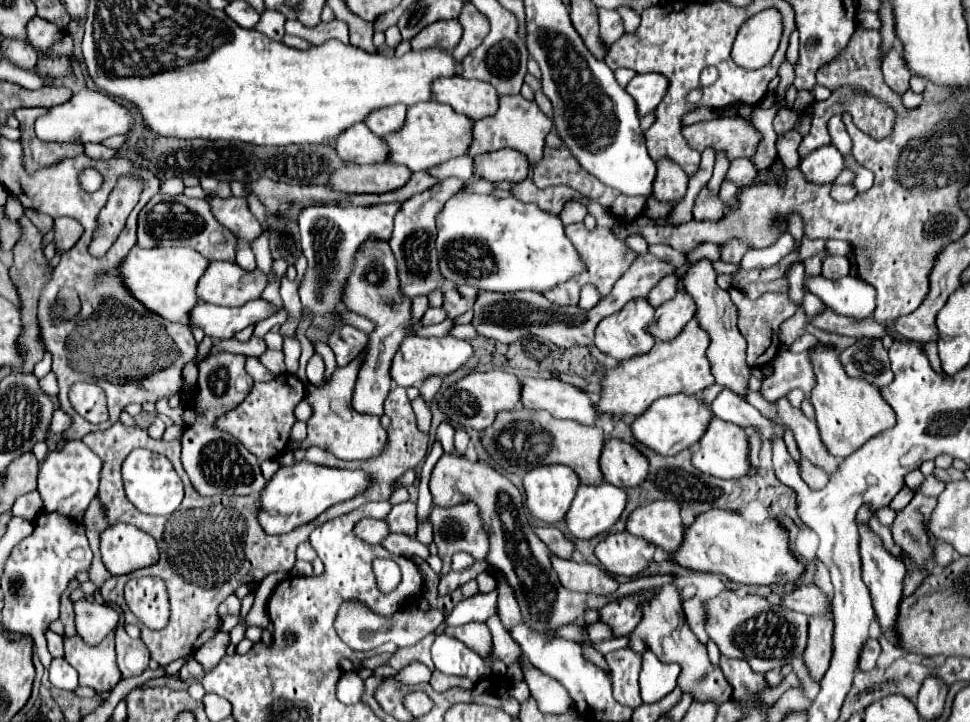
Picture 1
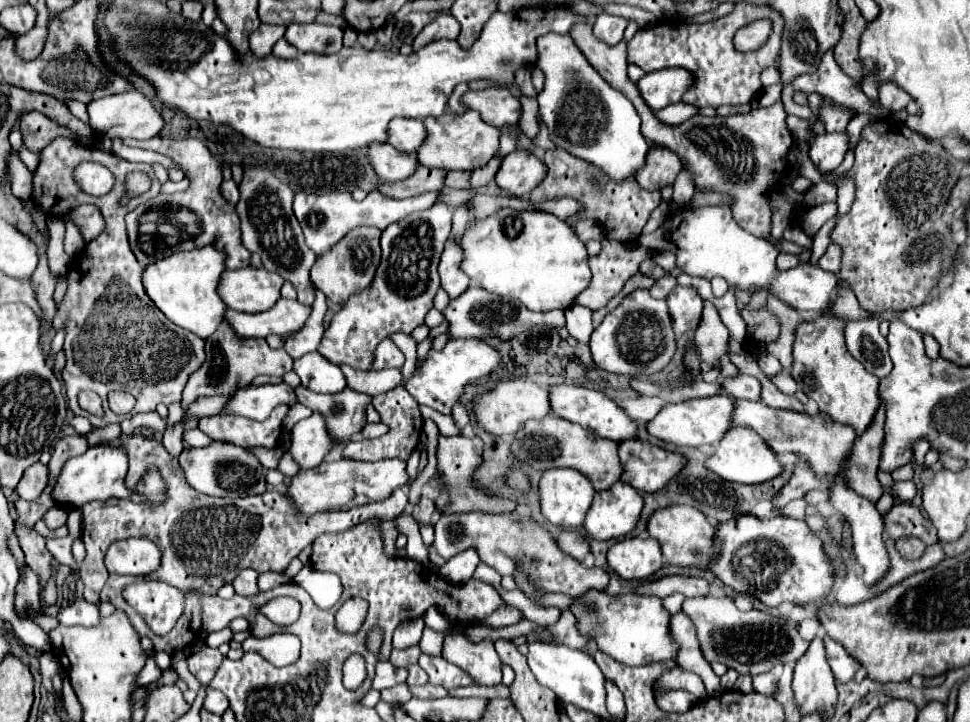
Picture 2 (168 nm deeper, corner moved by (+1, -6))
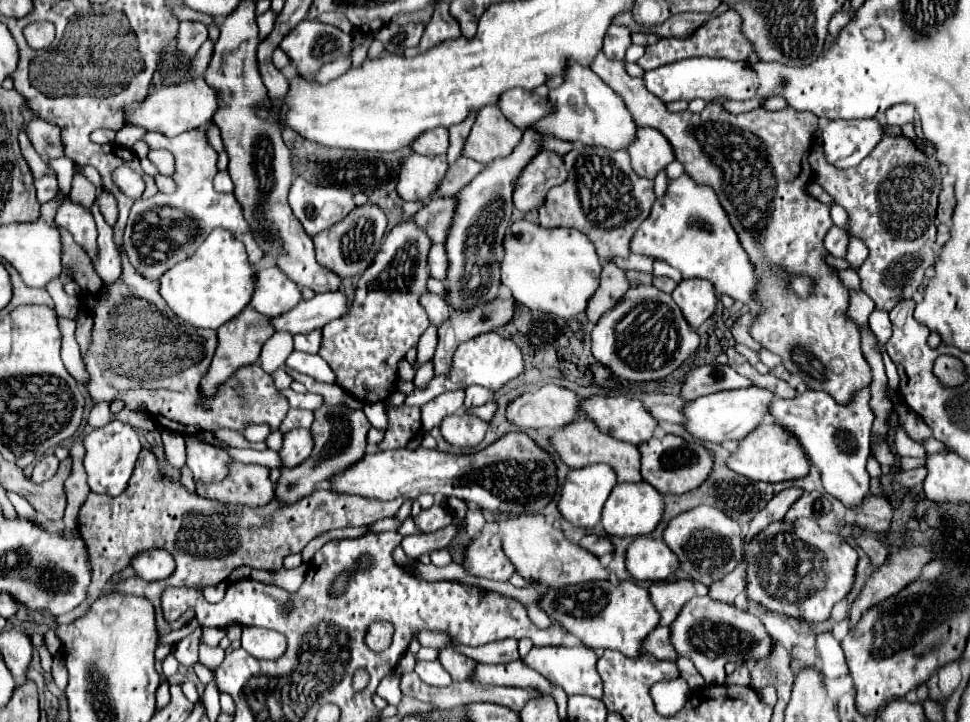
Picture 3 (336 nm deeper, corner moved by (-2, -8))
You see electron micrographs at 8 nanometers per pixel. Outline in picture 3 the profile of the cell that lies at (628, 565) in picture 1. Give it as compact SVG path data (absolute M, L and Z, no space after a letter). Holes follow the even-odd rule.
M638 537L626 549L626 571L636 581L664 581L678 569L678 557L662 539Z

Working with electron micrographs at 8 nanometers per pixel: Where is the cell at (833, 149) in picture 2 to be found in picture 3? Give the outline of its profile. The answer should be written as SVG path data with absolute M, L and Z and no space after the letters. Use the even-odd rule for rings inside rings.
M876 119L830 121L822 129L826 161L838 169L858 165L880 141L882 125Z

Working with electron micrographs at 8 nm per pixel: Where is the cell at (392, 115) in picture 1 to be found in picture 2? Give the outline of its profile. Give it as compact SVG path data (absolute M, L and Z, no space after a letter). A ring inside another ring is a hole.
M403 119L391 121L389 143L395 145L395 149L403 153L413 153L425 143L425 139L427 139L427 129L423 121L403 121Z

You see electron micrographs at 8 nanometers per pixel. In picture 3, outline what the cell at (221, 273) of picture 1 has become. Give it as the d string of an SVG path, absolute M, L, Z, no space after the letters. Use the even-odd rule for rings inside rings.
M278 267L256 271L256 285L252 291L250 307L266 317L276 317L292 309L302 299L300 289Z

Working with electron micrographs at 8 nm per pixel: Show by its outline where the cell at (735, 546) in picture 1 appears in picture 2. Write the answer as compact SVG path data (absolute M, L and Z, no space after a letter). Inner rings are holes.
M739 517L739 521L727 521L719 525L719 557L709 565L725 585L733 587L737 593L757 593L757 599L767 607L777 607L783 601L789 601L797 607L805 607L809 603L823 601L835 583L835 571L829 555L823 549L823 541L807 527L803 519L791 517L773 517L773 519L757 519L757 517Z

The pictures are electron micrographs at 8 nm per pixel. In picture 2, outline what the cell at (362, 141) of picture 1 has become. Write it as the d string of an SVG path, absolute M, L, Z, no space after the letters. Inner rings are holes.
M375 143L375 145L369 147L369 153L371 153L371 165L373 165L373 169L379 173L379 177L385 183L405 181L419 167L417 153L397 151L389 143Z

